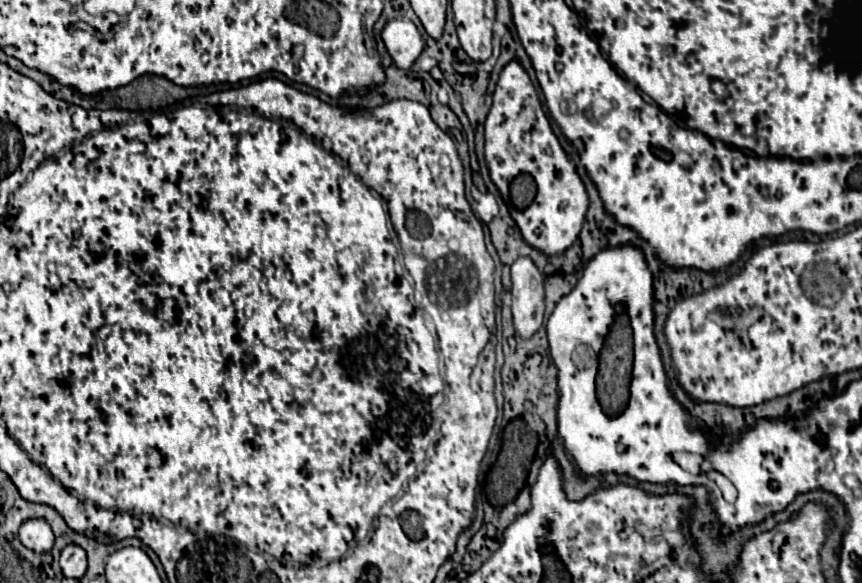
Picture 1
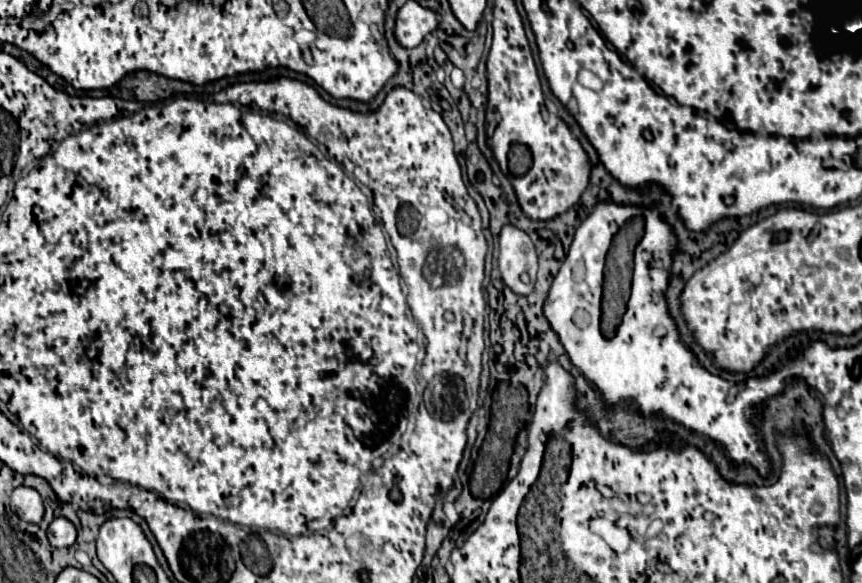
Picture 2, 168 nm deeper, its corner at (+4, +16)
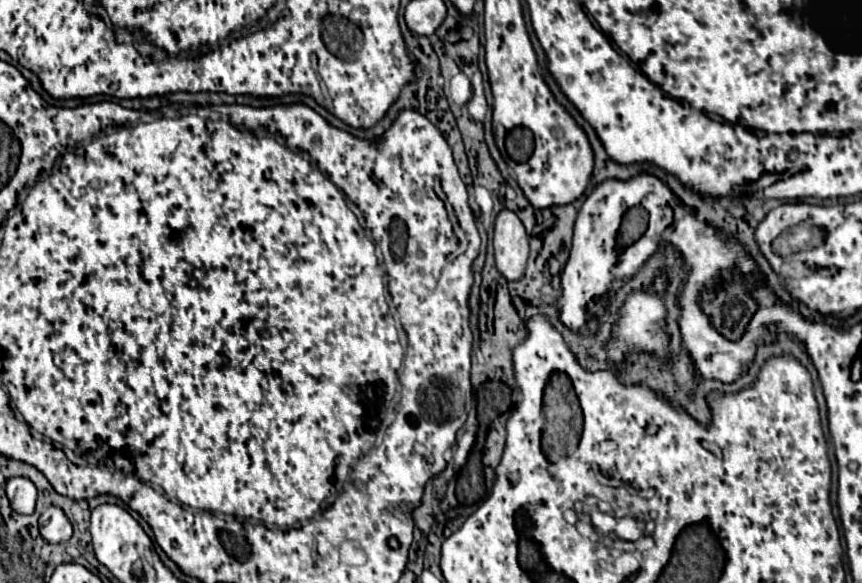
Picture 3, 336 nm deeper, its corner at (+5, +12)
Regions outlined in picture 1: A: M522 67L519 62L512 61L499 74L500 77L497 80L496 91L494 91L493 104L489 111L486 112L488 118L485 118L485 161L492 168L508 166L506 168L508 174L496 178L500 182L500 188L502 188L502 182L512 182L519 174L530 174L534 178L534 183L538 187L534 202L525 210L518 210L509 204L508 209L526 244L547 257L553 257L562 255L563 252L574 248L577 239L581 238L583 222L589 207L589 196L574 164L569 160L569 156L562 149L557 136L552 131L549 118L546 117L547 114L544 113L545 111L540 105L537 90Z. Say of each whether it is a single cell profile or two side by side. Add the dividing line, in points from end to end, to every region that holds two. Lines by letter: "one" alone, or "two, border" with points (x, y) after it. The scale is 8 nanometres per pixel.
A: one

